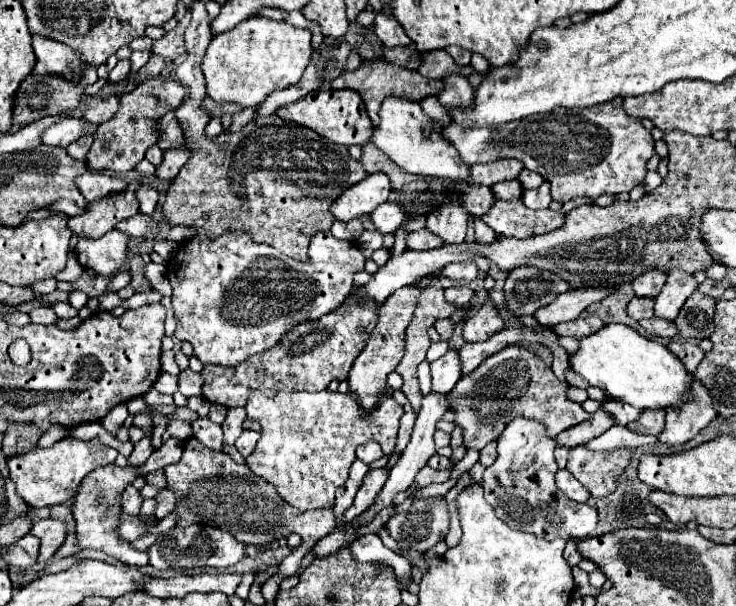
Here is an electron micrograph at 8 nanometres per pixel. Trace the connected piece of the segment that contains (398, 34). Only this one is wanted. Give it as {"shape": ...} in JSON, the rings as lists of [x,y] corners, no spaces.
{"shape":[[[376,15],[376,35],[380,37],[380,41],[392,49],[392,47],[400,47],[400,45],[412,45],[412,39],[404,33],[402,25],[394,19],[394,17],[386,17],[386,15]]]}

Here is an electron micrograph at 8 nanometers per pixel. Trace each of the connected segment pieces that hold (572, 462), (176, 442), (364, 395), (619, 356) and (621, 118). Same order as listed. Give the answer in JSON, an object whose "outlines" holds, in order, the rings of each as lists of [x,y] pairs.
{"outlines":[[[[584,445],[574,447],[568,455],[566,469],[594,495],[602,497],[616,489],[616,477],[624,473],[632,459],[632,449],[594,453]]],[[[170,437],[158,451],[154,451],[148,461],[140,467],[118,467],[118,465],[106,465],[100,469],[94,469],[92,473],[88,473],[88,477],[84,477],[84,481],[80,483],[80,489],[74,497],[74,505],[72,505],[72,515],[76,521],[76,539],[78,539],[78,549],[98,549],[98,551],[108,551],[108,555],[120,559],[122,563],[128,565],[138,565],[138,567],[146,567],[148,565],[148,553],[146,551],[138,551],[136,547],[132,547],[130,541],[122,541],[118,527],[120,527],[120,493],[124,491],[126,485],[130,485],[136,477],[140,475],[148,475],[150,471],[158,471],[164,469],[170,463],[176,463],[182,457],[182,447],[180,447],[180,439]]],[[[406,285],[406,287],[398,289],[396,293],[392,293],[380,305],[376,329],[372,331],[372,337],[366,341],[366,347],[362,349],[362,353],[356,357],[356,361],[350,369],[350,375],[348,375],[350,389],[358,395],[364,409],[372,409],[378,403],[378,395],[382,395],[388,389],[386,377],[388,377],[388,373],[392,373],[396,369],[396,365],[400,363],[400,359],[404,355],[404,331],[406,331],[408,323],[412,321],[420,293],[422,293],[422,285]]],[[[610,323],[592,335],[580,337],[578,351],[572,353],[568,361],[572,371],[584,377],[592,387],[602,389],[606,397],[626,401],[638,409],[678,407],[690,397],[688,383],[692,375],[684,369],[680,359],[662,343],[640,335],[628,325]]],[[[620,97],[584,109],[558,107],[544,115],[532,115],[494,127],[452,125],[446,127],[442,135],[456,147],[466,165],[490,163],[500,157],[522,161],[526,169],[532,169],[550,181],[552,199],[562,203],[582,195],[596,199],[604,193],[618,195],[630,191],[644,181],[646,163],[654,155],[654,139],[650,131],[640,119],[624,113]]]]}

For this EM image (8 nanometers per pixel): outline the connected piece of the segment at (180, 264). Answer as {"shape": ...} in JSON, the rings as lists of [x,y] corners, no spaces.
{"shape":[[[230,231],[210,239],[192,237],[182,241],[176,259],[168,263],[168,281],[174,289],[172,309],[176,317],[174,337],[180,341],[190,341],[196,357],[208,365],[238,365],[248,357],[272,349],[292,327],[304,321],[320,319],[342,305],[342,301],[354,289],[354,273],[364,269],[364,255],[360,247],[352,241],[336,239],[332,233],[316,233],[308,247],[310,263],[298,263],[274,247],[252,243],[248,233]]]}

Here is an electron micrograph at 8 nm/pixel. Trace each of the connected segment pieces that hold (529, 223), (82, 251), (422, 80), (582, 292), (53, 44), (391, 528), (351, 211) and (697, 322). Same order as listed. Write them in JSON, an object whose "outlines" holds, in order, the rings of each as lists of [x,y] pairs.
{"outlines":[[[[514,198],[509,201],[497,200],[481,219],[492,227],[498,238],[526,239],[560,229],[560,225],[566,221],[566,213],[552,209],[532,211],[521,198]]],[[[118,229],[108,231],[98,239],[80,239],[76,245],[76,257],[80,265],[96,271],[98,275],[114,275],[120,271],[128,257],[130,235]]],[[[382,57],[378,59],[368,59],[364,61],[358,69],[354,71],[344,71],[340,73],[336,79],[330,81],[330,87],[332,89],[354,89],[360,93],[360,97],[364,99],[366,103],[366,109],[368,109],[368,115],[372,119],[374,125],[378,125],[378,109],[380,109],[380,103],[384,97],[388,95],[398,95],[398,97],[406,97],[410,101],[420,101],[428,95],[438,95],[442,91],[442,81],[440,79],[428,79],[424,77],[420,71],[408,71],[404,67],[398,67],[398,65],[392,65],[388,61],[384,61]]],[[[580,287],[580,289],[570,289],[562,295],[558,295],[548,307],[542,307],[534,313],[536,321],[546,327],[554,327],[556,323],[570,321],[580,317],[588,305],[602,301],[604,297],[610,295],[614,287],[604,287],[604,289],[594,289],[594,287]]],[[[32,35],[32,49],[36,55],[34,73],[38,75],[62,75],[66,79],[84,75],[84,61],[64,43]]],[[[416,497],[406,513],[388,521],[388,533],[404,549],[428,551],[448,533],[448,507],[444,497]]],[[[384,173],[366,175],[362,181],[352,185],[346,193],[340,195],[330,207],[332,215],[338,221],[350,221],[358,215],[372,213],[380,203],[390,195],[390,181]]],[[[694,291],[688,301],[682,305],[678,317],[676,317],[676,327],[682,337],[694,337],[694,339],[706,339],[714,331],[714,297],[704,295],[700,291]]]]}

